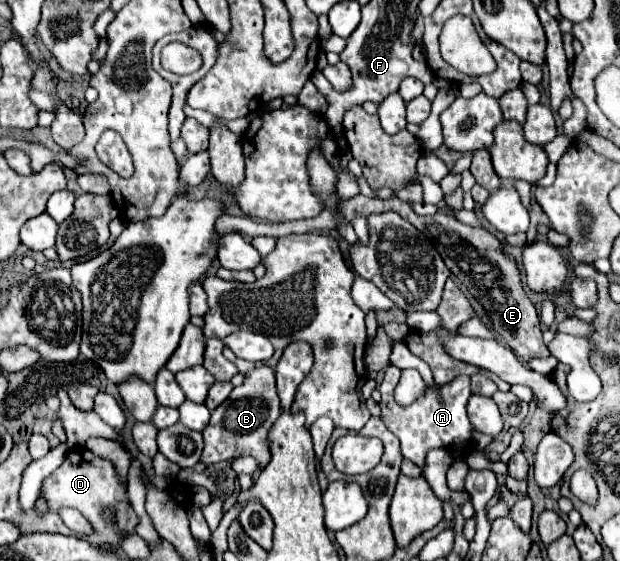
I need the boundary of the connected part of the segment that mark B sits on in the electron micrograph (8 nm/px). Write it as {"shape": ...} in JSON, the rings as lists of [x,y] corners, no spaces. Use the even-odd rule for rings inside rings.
{"shape":[[[258,365],[250,369],[246,373],[244,383],[240,387],[234,387],[230,397],[218,409],[212,411],[212,419],[208,427],[202,431],[204,451],[200,461],[206,465],[214,465],[222,461],[232,461],[234,457],[240,457],[240,455],[250,455],[260,463],[258,469],[264,469],[270,461],[266,435],[268,435],[268,429],[278,419],[278,415],[280,415],[280,399],[276,393],[274,367]]]}

